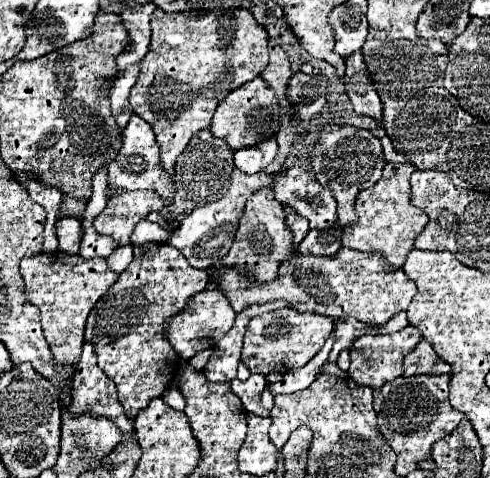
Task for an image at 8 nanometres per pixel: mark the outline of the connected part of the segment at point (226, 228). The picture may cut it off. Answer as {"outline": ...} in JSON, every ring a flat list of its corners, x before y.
{"outline":[[234,167,226,195,216,203,196,207,164,243,180,249,192,267,208,269,216,259,222,259,230,251,232,239,234,239,234,233,238,227,238,219,244,211,244,203,248,201,248,197,254,195,256,191,260,191,262,187,274,187,274,181,276,181,274,175,266,175,266,173,244,175,240,169]]}

